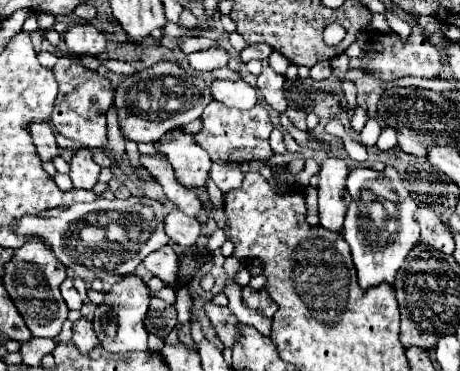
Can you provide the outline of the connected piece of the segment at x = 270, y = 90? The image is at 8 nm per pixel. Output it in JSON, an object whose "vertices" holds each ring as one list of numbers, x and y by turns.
{"vertices":[[263,68,259,78,257,78,257,88,261,90,265,102,277,112,285,112,287,110,287,102,283,98,284,83,285,77,275,74,271,68]]}

